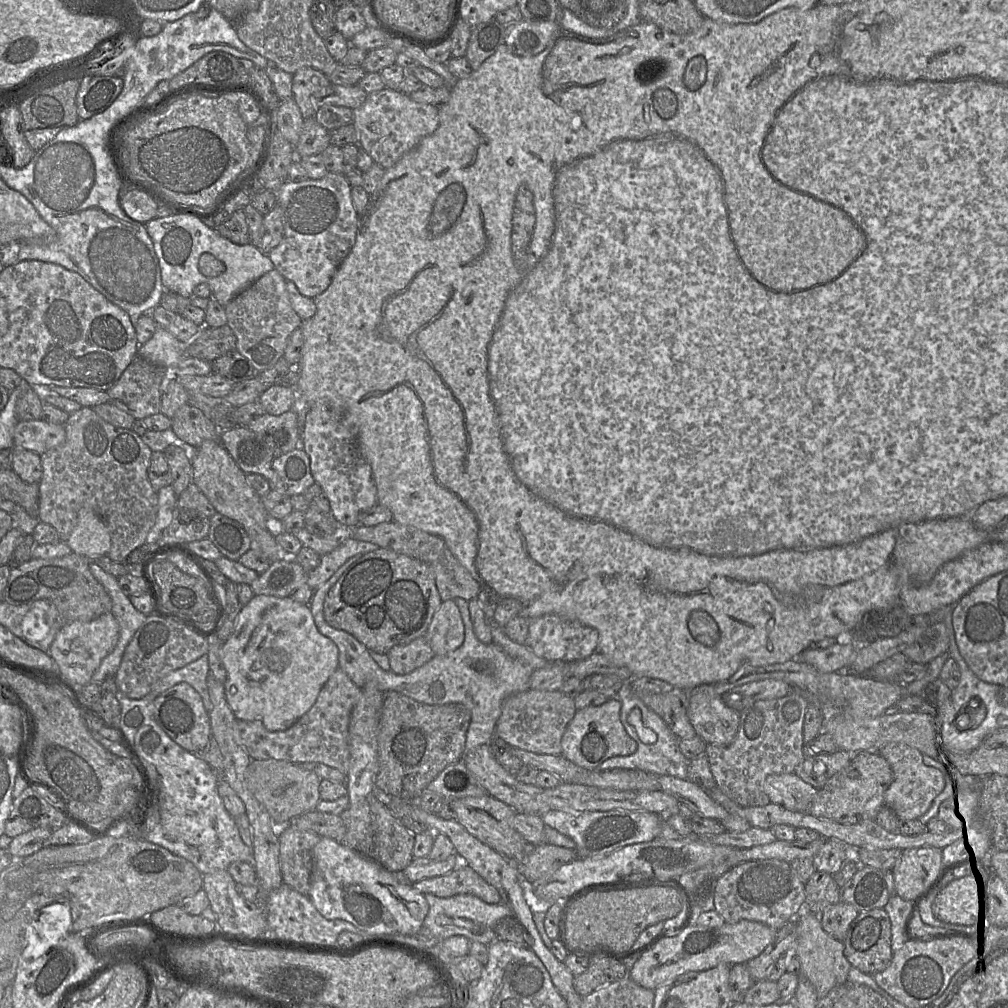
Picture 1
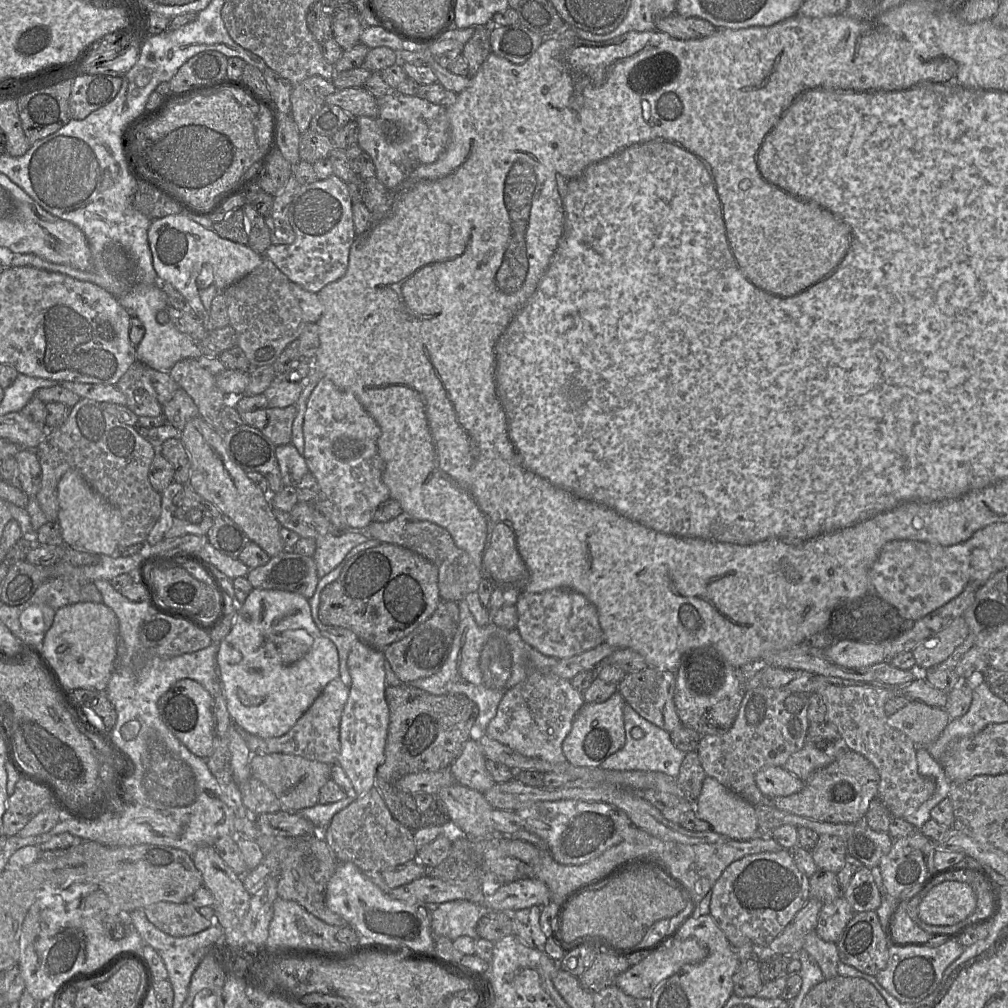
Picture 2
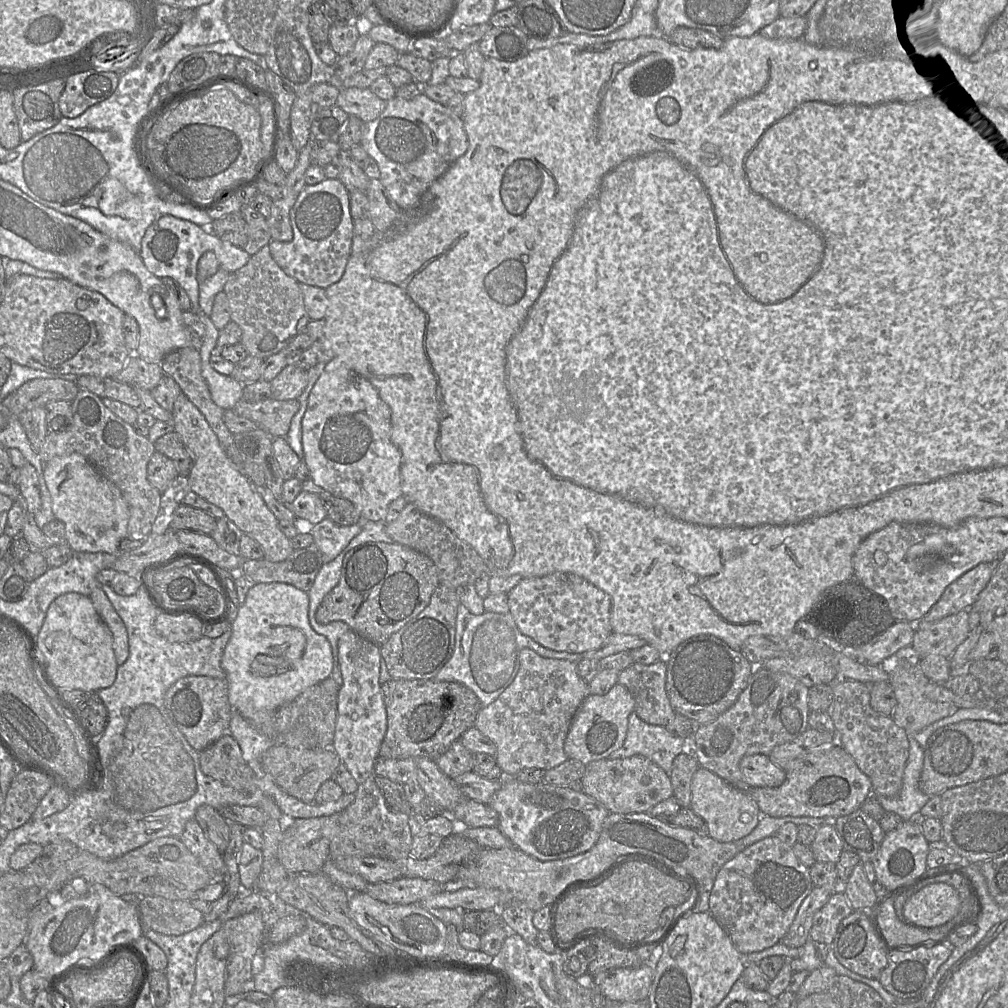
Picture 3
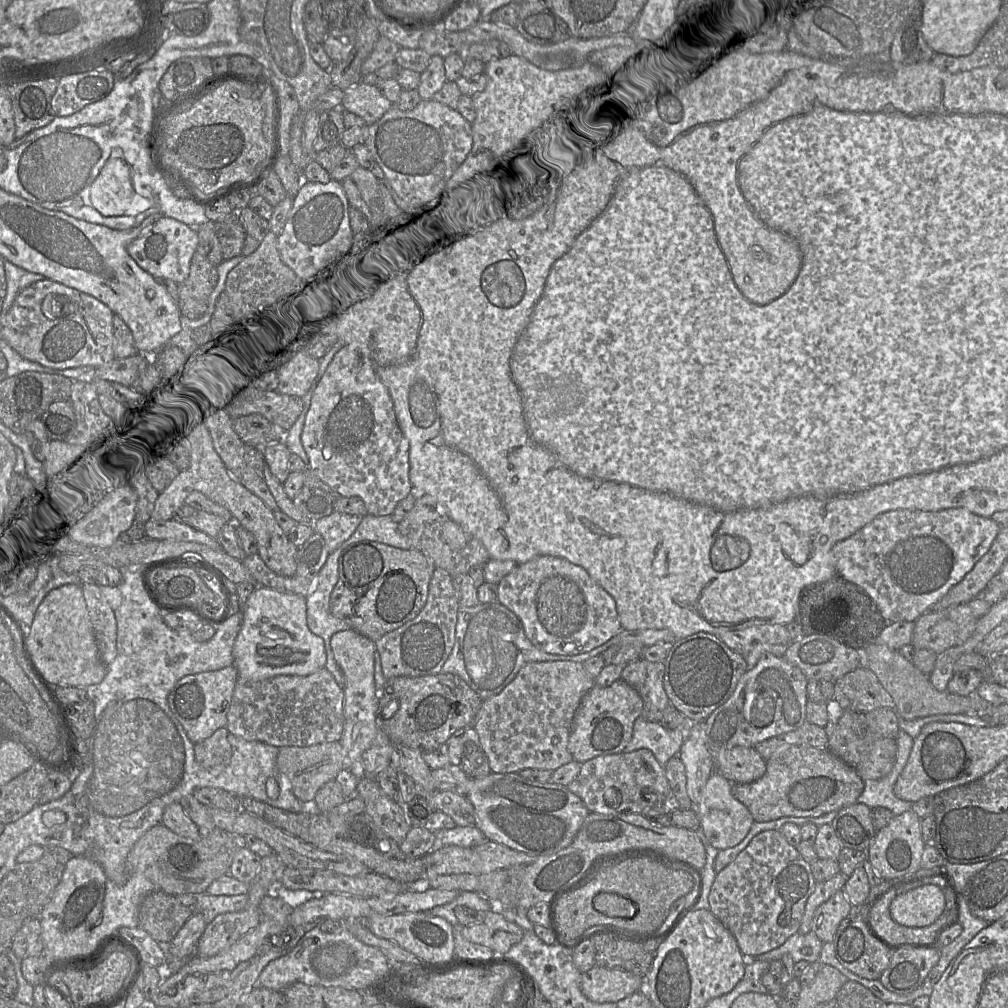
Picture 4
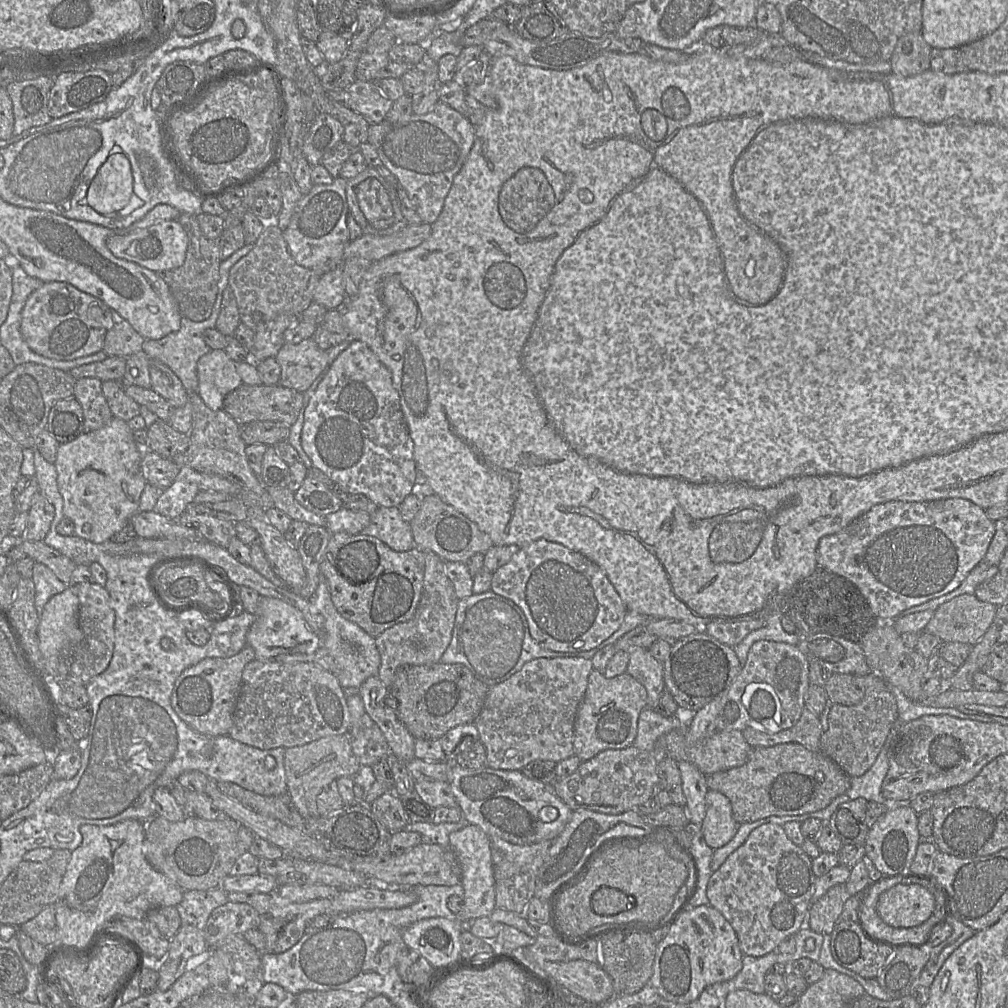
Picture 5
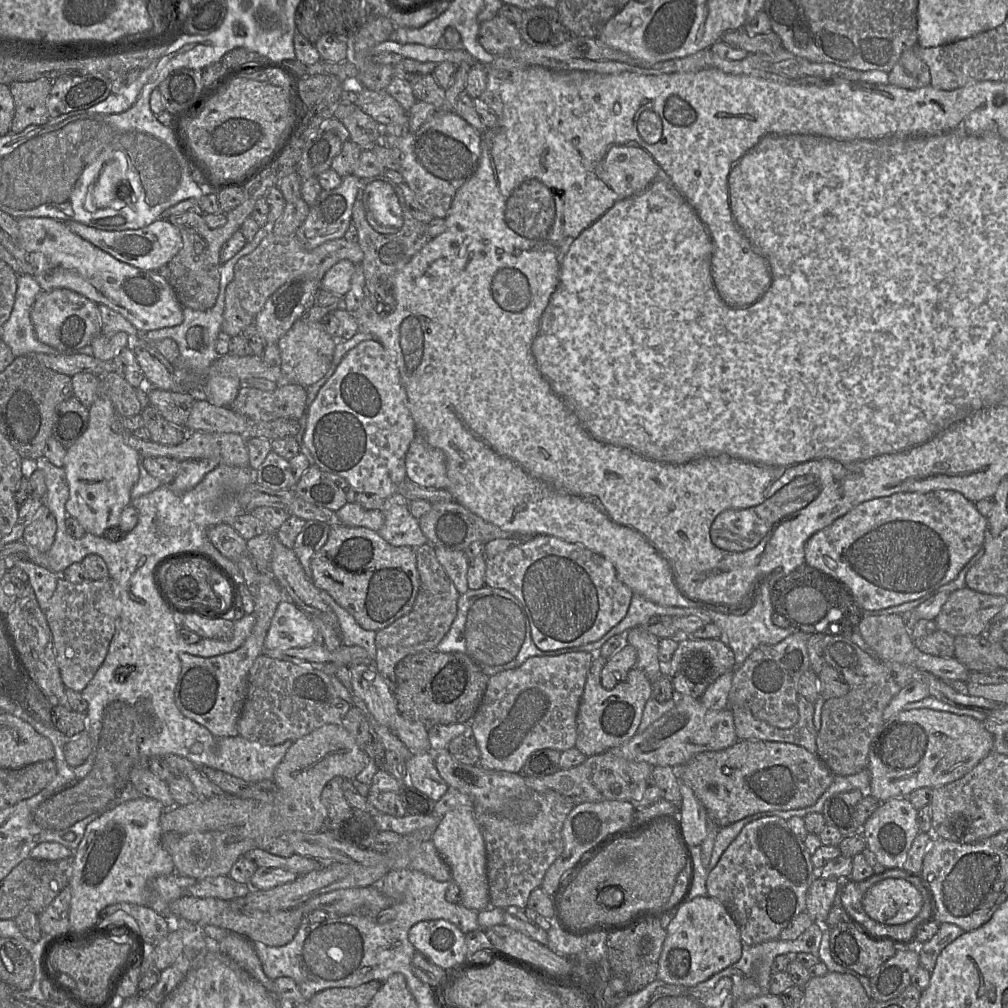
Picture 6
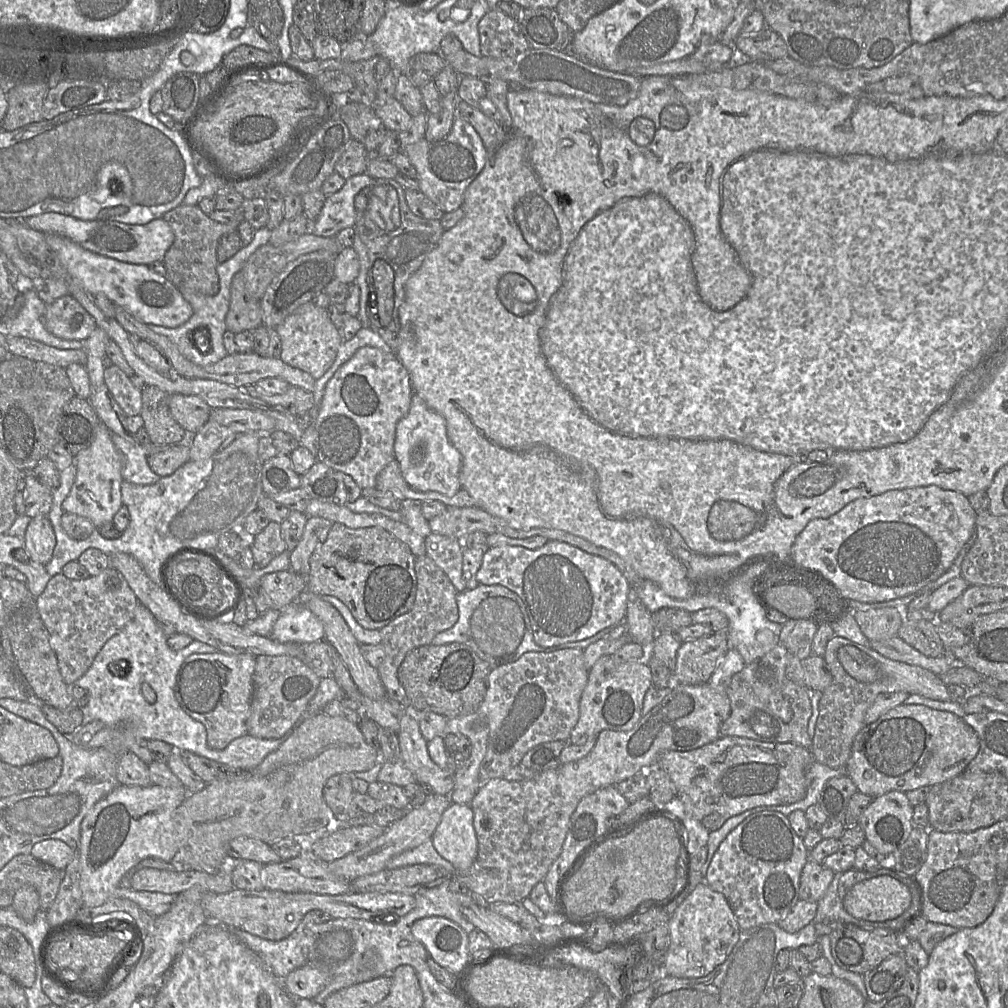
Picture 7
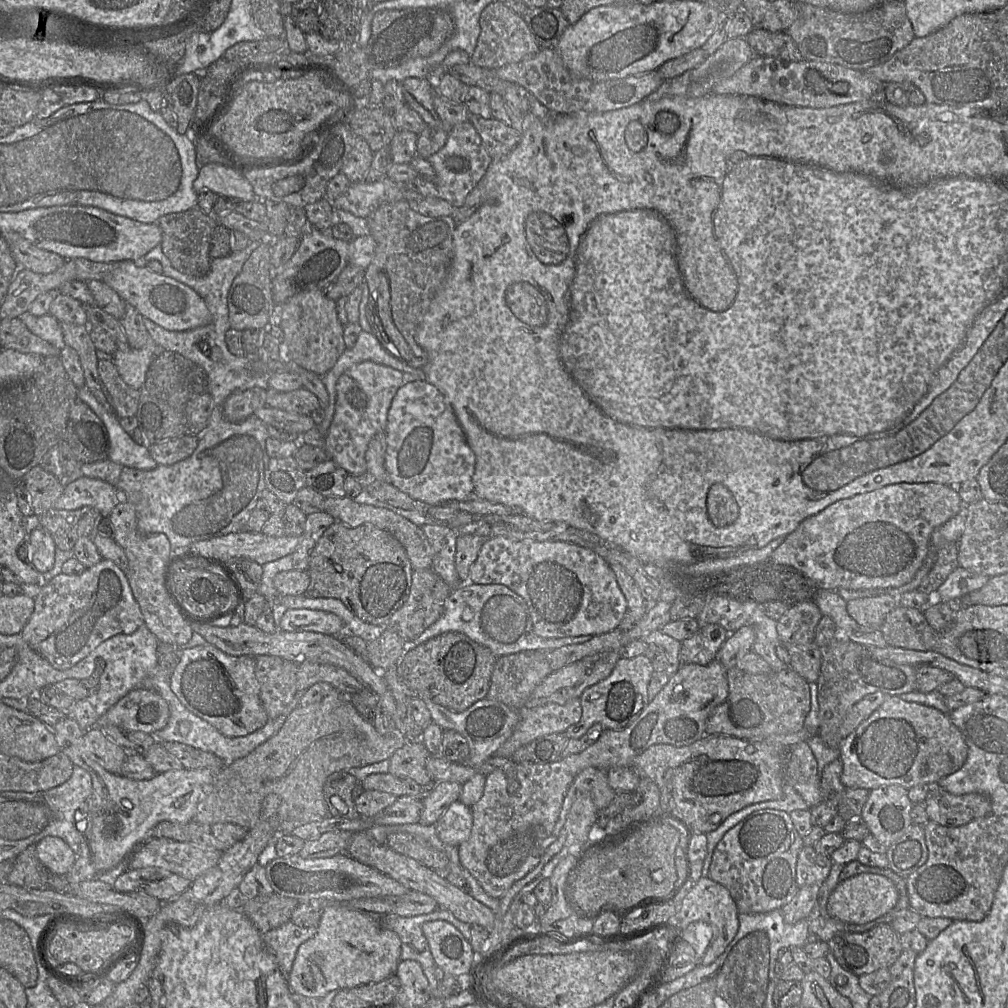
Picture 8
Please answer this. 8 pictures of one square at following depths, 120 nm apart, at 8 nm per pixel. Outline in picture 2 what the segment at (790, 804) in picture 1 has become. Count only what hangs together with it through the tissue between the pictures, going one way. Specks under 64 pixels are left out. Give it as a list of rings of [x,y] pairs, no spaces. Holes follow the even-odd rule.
[[[777,766],[760,769],[755,775],[755,782],[769,800],[798,793],[805,785],[805,782],[797,776]]]

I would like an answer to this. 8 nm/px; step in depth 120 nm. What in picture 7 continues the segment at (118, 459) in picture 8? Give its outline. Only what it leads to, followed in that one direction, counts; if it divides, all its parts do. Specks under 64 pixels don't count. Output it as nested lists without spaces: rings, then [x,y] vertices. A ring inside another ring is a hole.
[[[111,433],[111,440],[123,458],[123,480],[133,484],[150,485],[161,478],[150,468],[148,456],[140,444],[132,444],[115,433]]]

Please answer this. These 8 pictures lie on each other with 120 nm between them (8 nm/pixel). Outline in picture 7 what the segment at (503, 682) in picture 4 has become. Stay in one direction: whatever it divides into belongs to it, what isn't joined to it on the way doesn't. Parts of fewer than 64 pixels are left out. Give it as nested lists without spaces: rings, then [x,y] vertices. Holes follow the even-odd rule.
[[[479,584],[456,596],[459,617],[453,627],[438,633],[433,645],[464,643],[470,646],[491,668],[518,660],[527,652],[543,652],[534,641],[530,619],[523,600],[505,586]]]

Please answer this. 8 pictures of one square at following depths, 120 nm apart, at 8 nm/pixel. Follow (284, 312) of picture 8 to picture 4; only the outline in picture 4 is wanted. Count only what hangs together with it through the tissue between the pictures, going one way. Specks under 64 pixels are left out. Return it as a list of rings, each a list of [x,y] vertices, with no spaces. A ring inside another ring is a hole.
[[[301,350],[285,363],[274,366],[277,390],[286,395],[303,397],[315,380],[319,366],[320,360]]]

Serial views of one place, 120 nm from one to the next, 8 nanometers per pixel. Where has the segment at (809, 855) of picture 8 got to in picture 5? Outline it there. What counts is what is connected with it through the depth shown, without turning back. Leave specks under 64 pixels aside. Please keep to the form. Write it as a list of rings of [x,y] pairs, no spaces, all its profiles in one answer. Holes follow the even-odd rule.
[[[844,885],[831,887],[810,905],[807,920],[809,928],[822,935],[830,935],[843,911],[846,897]]]

